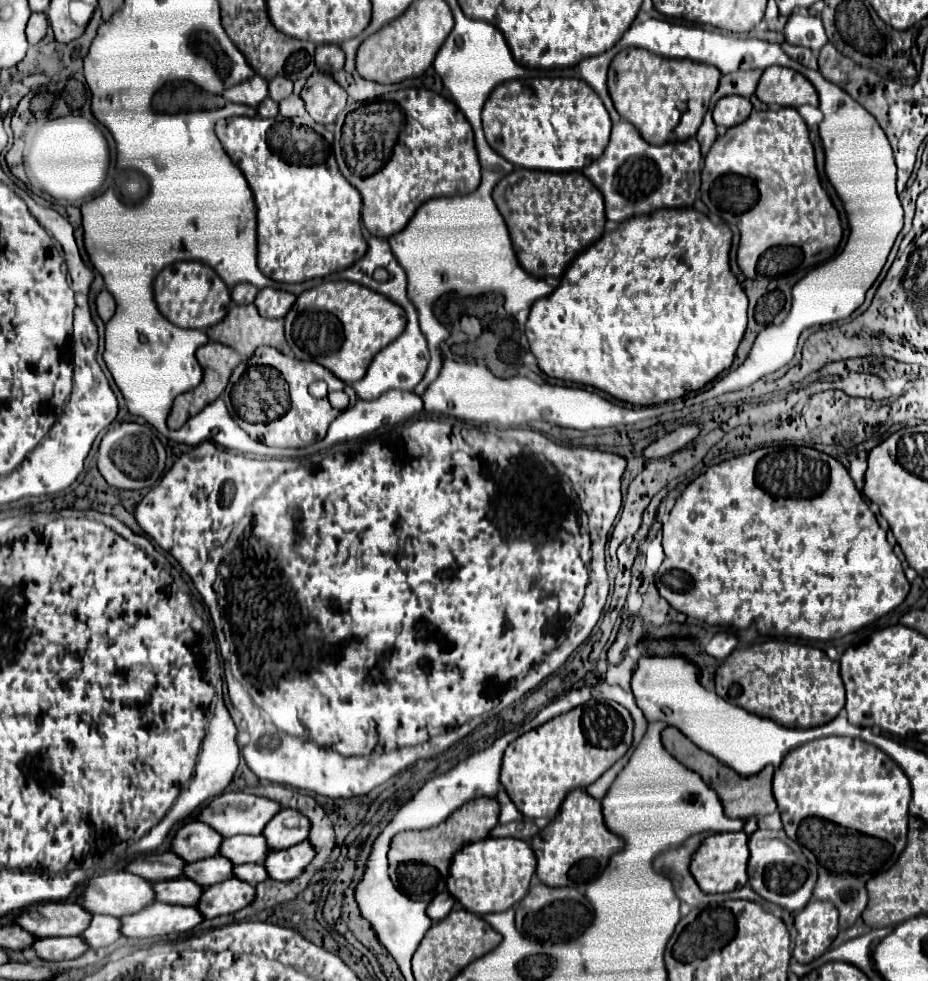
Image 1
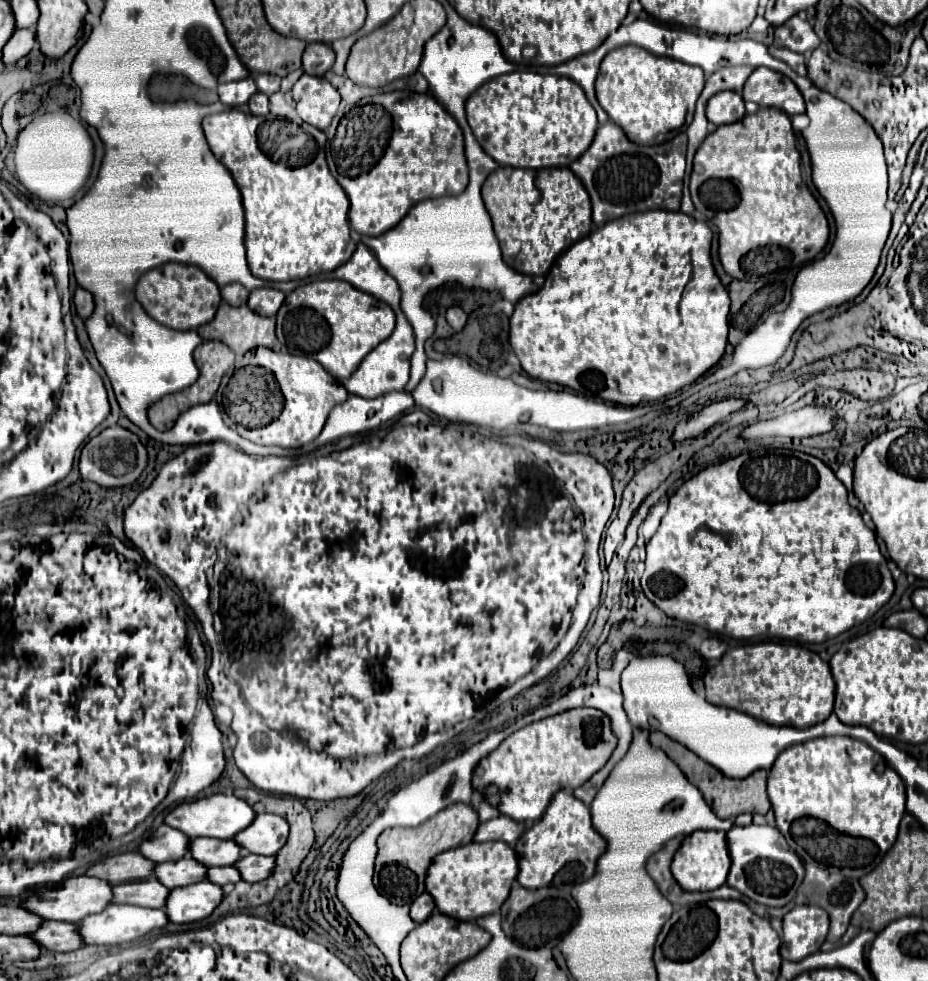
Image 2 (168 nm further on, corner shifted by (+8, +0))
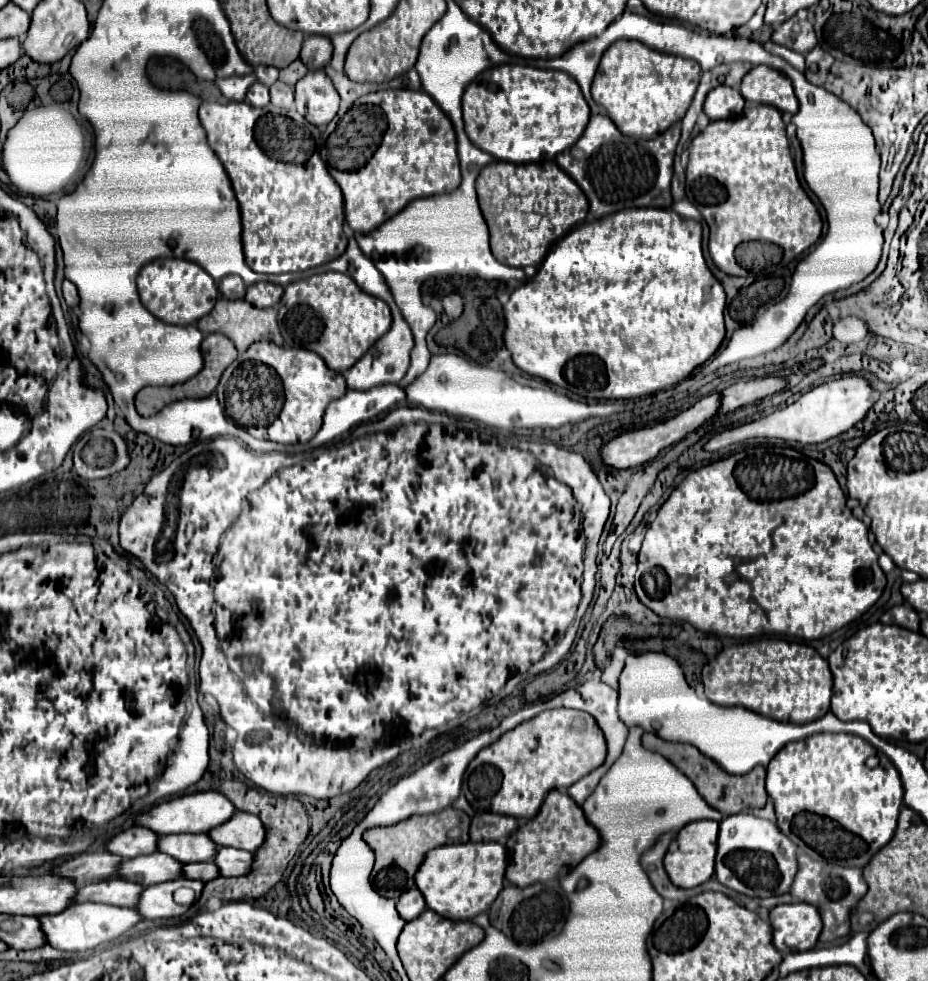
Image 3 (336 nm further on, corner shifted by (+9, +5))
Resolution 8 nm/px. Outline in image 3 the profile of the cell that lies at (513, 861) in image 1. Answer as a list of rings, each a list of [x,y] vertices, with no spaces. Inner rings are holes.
[[[456,843],[430,851],[416,873],[416,887],[422,891],[426,905],[438,915],[452,921],[470,921],[490,909],[502,891],[506,871],[506,847],[500,843]]]

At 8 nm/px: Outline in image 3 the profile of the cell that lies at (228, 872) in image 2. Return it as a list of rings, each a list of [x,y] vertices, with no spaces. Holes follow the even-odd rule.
[[[208,861],[208,863],[188,863],[188,865],[184,865],[182,875],[186,879],[198,879],[202,883],[208,883],[210,879],[216,879],[220,873],[218,873],[218,867]]]

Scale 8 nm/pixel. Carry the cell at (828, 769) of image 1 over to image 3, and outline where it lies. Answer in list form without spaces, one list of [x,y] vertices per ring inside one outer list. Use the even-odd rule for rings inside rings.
[[[816,733],[806,739],[788,743],[770,761],[766,791],[774,801],[778,827],[798,845],[800,851],[812,859],[838,863],[842,867],[864,867],[874,857],[874,853],[892,839],[902,805],[902,781],[896,767],[884,753],[878,755],[878,767],[866,767],[866,759],[872,755],[878,755],[878,751],[858,735]]]

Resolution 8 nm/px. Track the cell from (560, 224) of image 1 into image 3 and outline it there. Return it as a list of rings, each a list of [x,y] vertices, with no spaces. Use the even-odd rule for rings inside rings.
[[[492,161],[480,171],[476,193],[490,229],[492,255],[508,267],[540,267],[550,245],[588,215],[586,195],[554,161],[524,165]]]

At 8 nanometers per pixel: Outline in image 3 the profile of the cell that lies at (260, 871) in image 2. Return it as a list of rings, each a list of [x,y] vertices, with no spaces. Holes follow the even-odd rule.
[[[218,847],[218,855],[214,857],[214,863],[222,877],[240,877],[246,875],[252,867],[252,853],[230,847]]]

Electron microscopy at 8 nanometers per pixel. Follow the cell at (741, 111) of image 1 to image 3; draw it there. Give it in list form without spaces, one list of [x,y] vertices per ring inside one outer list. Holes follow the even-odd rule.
[[[722,85],[710,91],[710,95],[706,95],[704,113],[708,115],[710,121],[738,117],[742,109],[744,109],[744,97],[740,95],[740,91],[734,91],[732,87]]]

